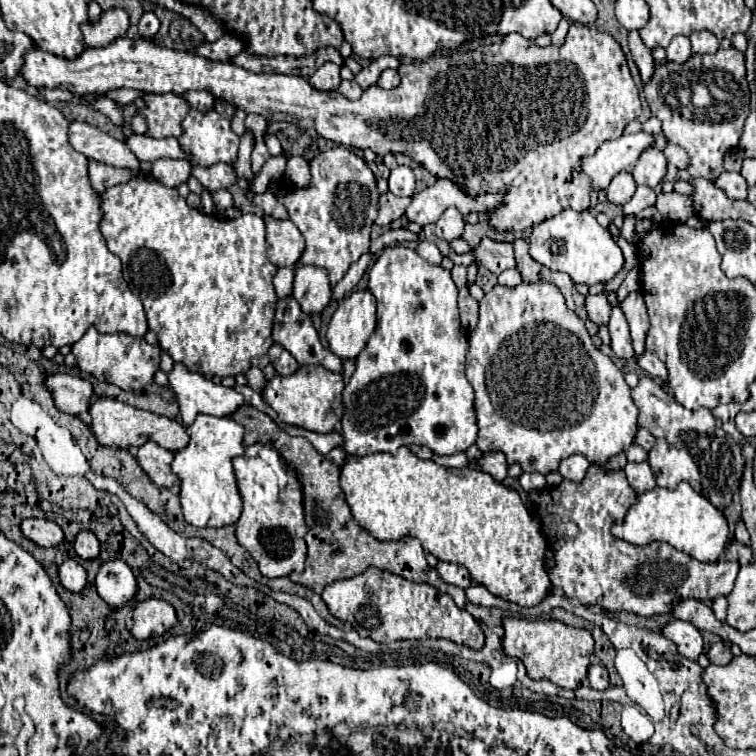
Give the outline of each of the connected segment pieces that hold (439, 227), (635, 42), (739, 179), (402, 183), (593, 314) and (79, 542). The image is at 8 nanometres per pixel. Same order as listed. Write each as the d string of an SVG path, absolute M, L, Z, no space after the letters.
M454 207L446 209L442 217L436 221L436 235L440 239L446 239L446 241L458 239L462 237L462 231L464 231L464 219L462 219L462 213Z
M630 31L628 33L628 49L630 49L630 57L636 63L642 81L648 81L654 73L654 59L650 55L650 49L646 49L646 45L642 43L638 31Z
M724 171L722 177L718 177L718 181L714 181L714 185L718 185L718 189L722 189L730 199L746 199L746 195L748 195L746 181L740 173Z
M398 165L396 169L392 169L388 185L390 185L390 191L396 197L412 197L414 187L416 187L416 177L414 177L414 173L412 173L410 167Z
M604 293L600 295L588 295L586 297L586 309L588 309L588 317L590 321L594 321L596 325L608 325L608 319L610 319L610 303L606 299Z
M80 531L74 541L74 551L82 559L94 559L100 553L100 543L92 531Z

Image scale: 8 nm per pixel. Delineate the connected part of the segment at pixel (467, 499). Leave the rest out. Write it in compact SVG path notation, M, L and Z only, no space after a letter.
M402 447L398 455L346 455L340 467L340 487L356 523L374 539L400 541L404 537L414 537L422 543L426 553L440 561L464 565L470 571L470 577L484 585L492 595L518 603L520 607L538 605L550 593L550 579L544 571L546 537L540 525L530 517L520 495L514 489L496 483L488 473L474 471L470 467L446 469L434 461L418 459L408 447Z

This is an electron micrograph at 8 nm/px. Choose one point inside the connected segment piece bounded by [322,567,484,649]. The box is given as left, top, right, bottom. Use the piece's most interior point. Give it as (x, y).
(385, 607)

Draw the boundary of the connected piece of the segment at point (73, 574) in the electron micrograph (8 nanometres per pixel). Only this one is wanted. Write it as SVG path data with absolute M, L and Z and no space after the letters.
M64 559L64 563L58 567L60 583L68 591L82 591L86 587L86 571L84 567L74 559Z

